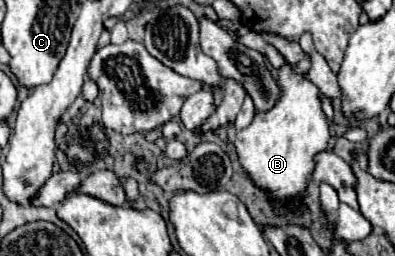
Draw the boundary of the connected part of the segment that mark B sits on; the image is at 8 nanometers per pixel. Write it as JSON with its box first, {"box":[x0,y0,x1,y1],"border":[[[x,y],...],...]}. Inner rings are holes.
{"box":[237,32,331,202],"border":[[[261,32],[261,38],[275,46],[279,54],[285,58],[285,64],[277,68],[277,84],[281,86],[281,98],[277,98],[275,106],[267,110],[265,114],[257,112],[253,122],[237,132],[237,154],[239,162],[243,164],[245,172],[251,176],[251,180],[267,190],[271,198],[289,202],[295,196],[301,196],[307,186],[307,178],[313,172],[313,154],[327,148],[331,134],[327,116],[321,108],[319,88],[309,82],[307,74],[297,74],[295,66],[303,58],[303,50],[299,42],[281,38],[279,34]]]}

